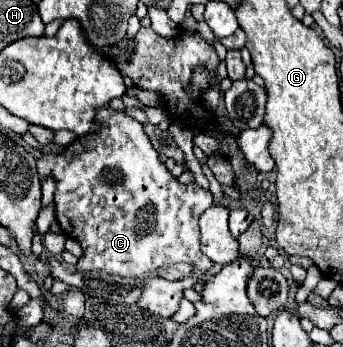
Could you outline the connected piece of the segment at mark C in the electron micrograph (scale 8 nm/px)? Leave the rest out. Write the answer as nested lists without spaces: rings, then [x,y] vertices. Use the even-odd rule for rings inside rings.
[[[102,107],[102,109],[96,113],[96,123],[100,125],[98,131],[94,131],[94,133],[90,133],[90,135],[84,135],[82,139],[76,137],[68,147],[64,147],[64,151],[60,151],[60,153],[42,153],[42,157],[38,159],[38,175],[40,175],[40,179],[42,179],[42,181],[44,181],[44,179],[54,179],[54,181],[56,181],[56,191],[54,191],[56,221],[58,221],[62,233],[64,233],[66,237],[76,239],[76,241],[80,243],[80,247],[84,249],[84,257],[78,259],[78,265],[76,265],[76,269],[82,271],[82,273],[84,273],[84,271],[102,269],[102,271],[106,271],[106,273],[114,273],[114,275],[122,275],[122,277],[140,277],[140,275],[146,275],[146,273],[152,275],[152,273],[154,273],[158,267],[162,267],[162,265],[170,265],[170,263],[192,263],[192,265],[194,265],[194,273],[188,275],[188,277],[184,277],[184,279],[180,279],[180,281],[166,281],[166,279],[160,279],[160,277],[150,277],[150,281],[148,281],[148,285],[146,285],[146,289],[144,289],[144,293],[142,293],[142,297],[140,297],[140,301],[138,301],[138,305],[140,305],[142,309],[146,309],[146,311],[150,311],[150,313],[154,313],[154,315],[172,317],[172,315],[176,313],[176,309],[178,309],[178,303],[180,303],[180,299],[182,299],[184,287],[194,287],[196,279],[200,279],[200,277],[212,267],[212,261],[200,251],[200,233],[198,233],[198,217],[200,217],[202,211],[206,211],[206,209],[212,205],[212,193],[206,191],[206,189],[202,189],[198,183],[182,185],[176,177],[172,177],[170,171],[166,169],[166,165],[160,161],[158,153],[154,153],[154,147],[150,145],[146,133],[144,133],[144,129],[142,129],[142,125],[140,125],[136,119],[132,119],[130,115],[126,115],[126,111],[116,111],[116,109],[112,109],[112,107]]]

